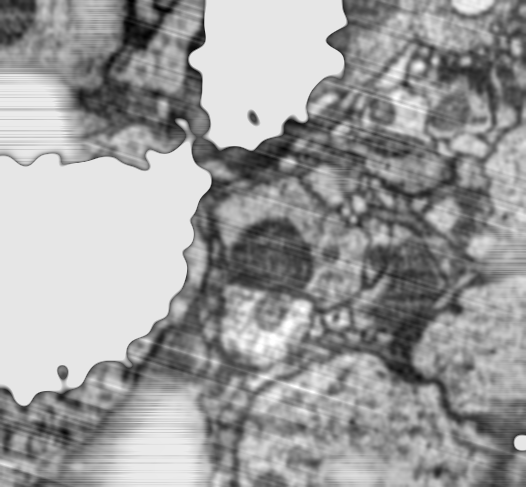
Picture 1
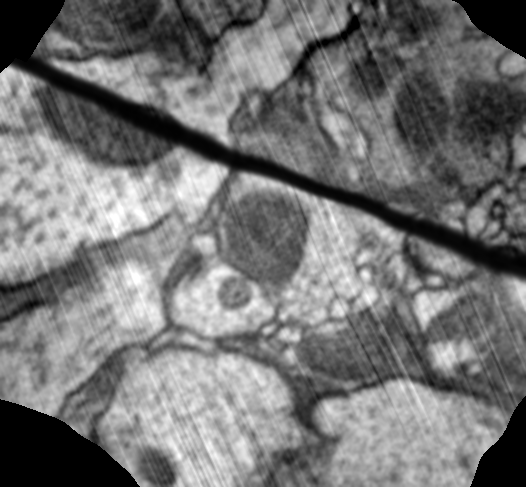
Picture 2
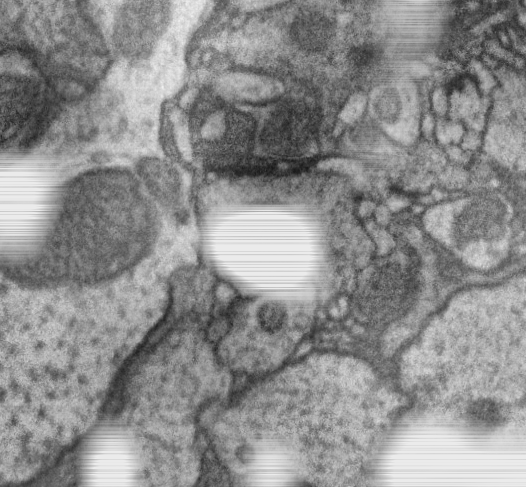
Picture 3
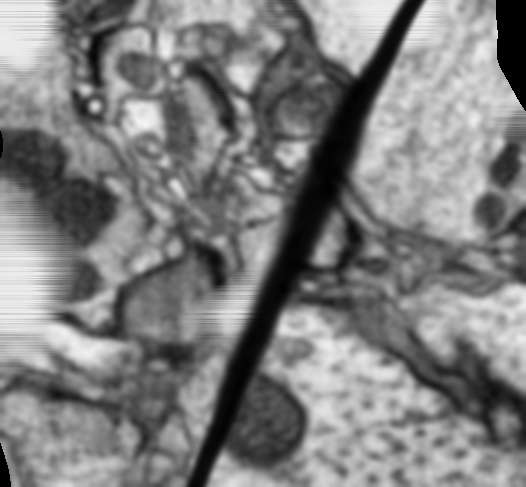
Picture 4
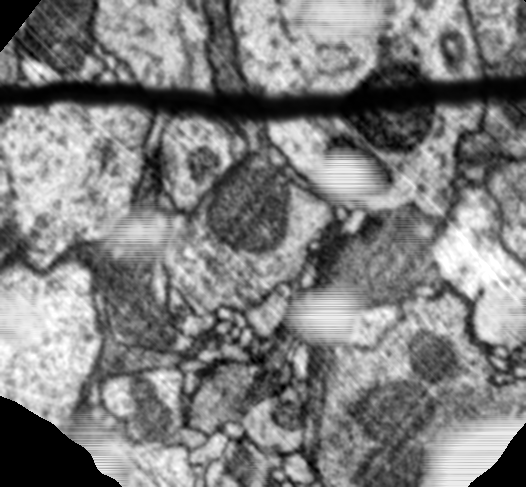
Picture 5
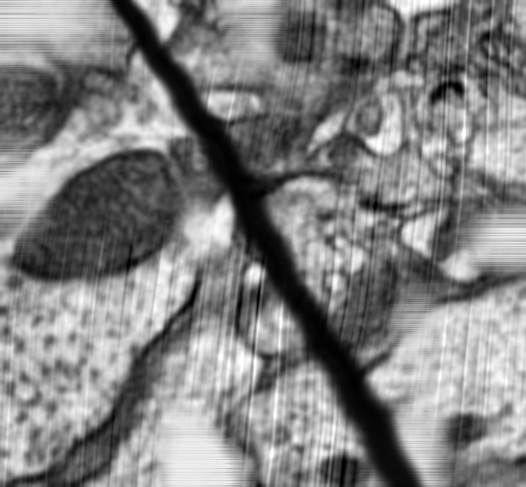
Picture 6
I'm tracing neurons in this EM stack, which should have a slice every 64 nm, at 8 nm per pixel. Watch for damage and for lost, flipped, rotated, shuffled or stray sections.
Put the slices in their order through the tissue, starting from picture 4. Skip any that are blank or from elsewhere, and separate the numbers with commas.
4, 1, 5, 2, 6, 3

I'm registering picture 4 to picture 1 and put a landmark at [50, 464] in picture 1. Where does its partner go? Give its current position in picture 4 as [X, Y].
[472, 433]

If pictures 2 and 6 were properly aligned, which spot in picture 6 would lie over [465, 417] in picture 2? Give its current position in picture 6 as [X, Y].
[515, 300]

